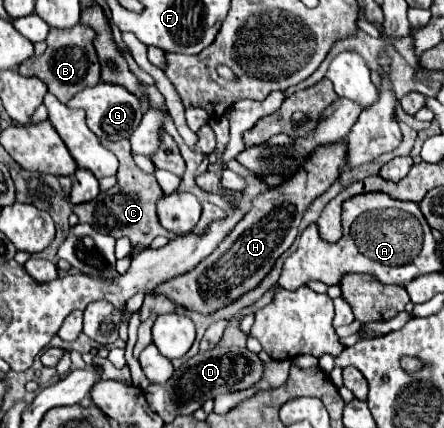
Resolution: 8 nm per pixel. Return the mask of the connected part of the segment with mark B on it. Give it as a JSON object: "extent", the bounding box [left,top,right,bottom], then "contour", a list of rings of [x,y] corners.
{"extent":[18,24,100,104],"contour":[[[76,24],[70,30],[52,28],[46,38],[46,44],[48,44],[46,52],[42,56],[32,56],[26,62],[22,62],[18,72],[22,76],[40,78],[48,86],[48,92],[66,104],[76,92],[100,82],[100,62],[92,46],[92,40],[94,40],[94,32],[82,24]]]}

